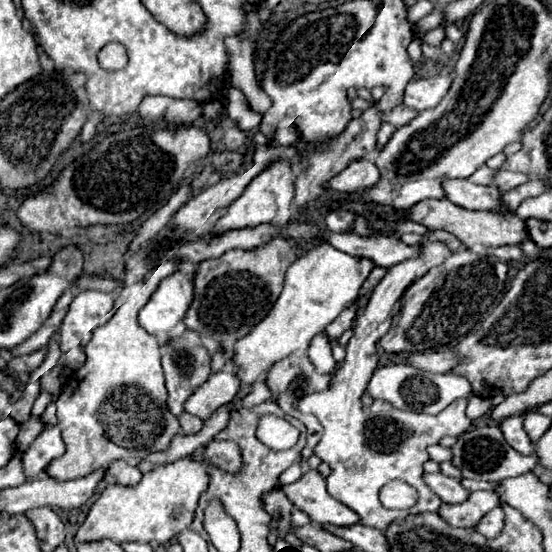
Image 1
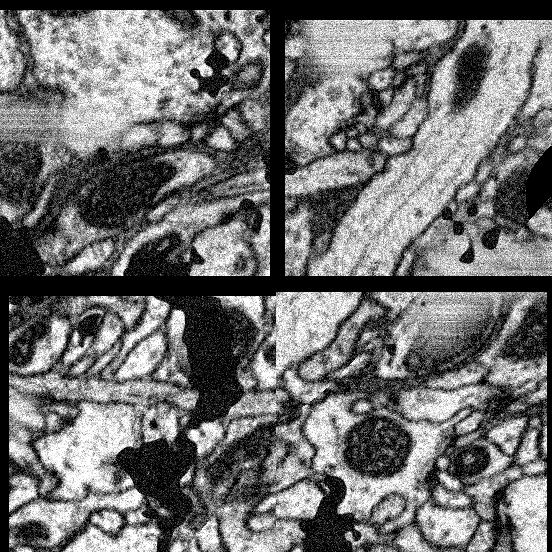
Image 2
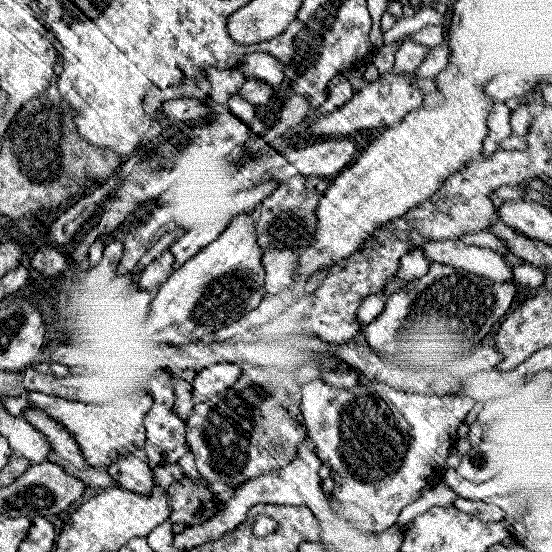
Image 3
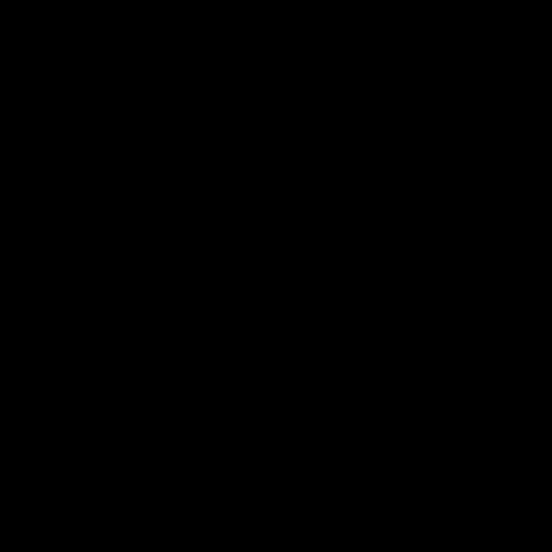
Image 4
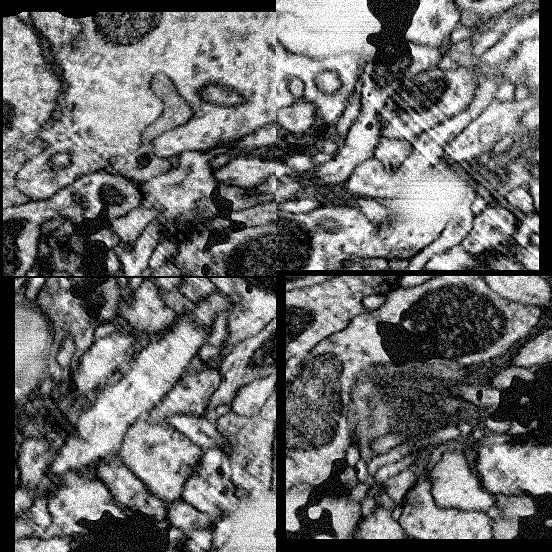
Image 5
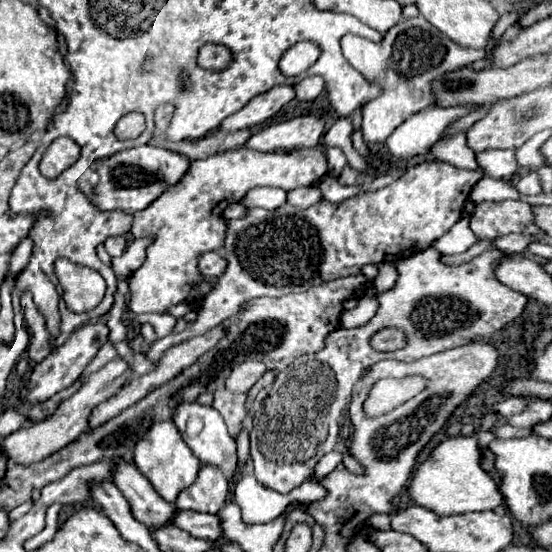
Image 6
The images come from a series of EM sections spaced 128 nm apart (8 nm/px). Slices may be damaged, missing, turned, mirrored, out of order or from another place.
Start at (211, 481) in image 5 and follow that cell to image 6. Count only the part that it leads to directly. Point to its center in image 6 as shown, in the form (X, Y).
(210, 495)

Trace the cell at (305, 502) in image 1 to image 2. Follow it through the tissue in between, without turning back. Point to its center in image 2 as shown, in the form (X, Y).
(305, 502)

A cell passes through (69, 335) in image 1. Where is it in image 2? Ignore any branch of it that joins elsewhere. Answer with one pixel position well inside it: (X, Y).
(110, 331)

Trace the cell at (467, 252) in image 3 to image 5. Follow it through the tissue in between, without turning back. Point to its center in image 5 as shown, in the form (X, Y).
(522, 287)

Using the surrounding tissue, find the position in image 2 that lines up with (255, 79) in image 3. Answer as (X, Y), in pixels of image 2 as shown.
(241, 125)

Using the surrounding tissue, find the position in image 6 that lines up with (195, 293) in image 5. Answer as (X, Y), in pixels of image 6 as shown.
(190, 273)

